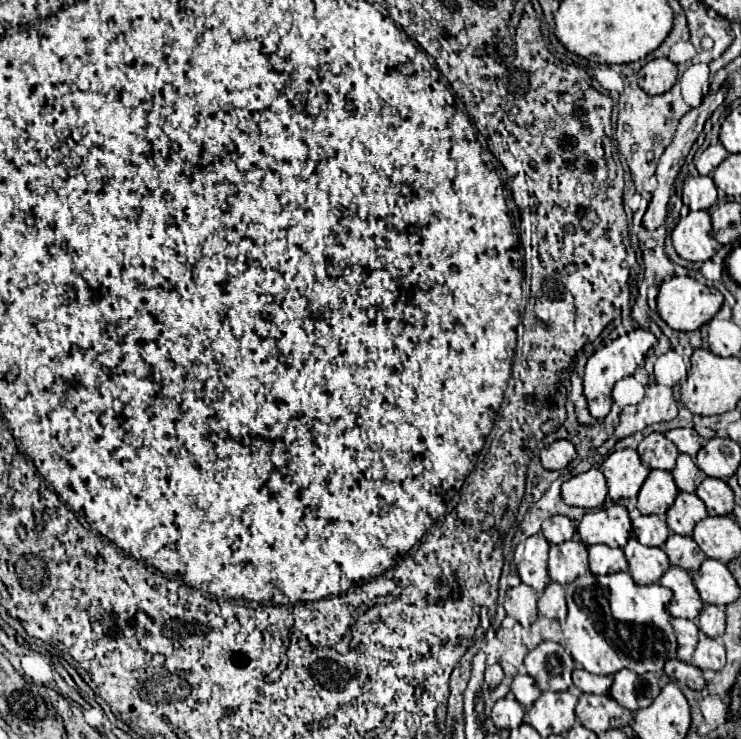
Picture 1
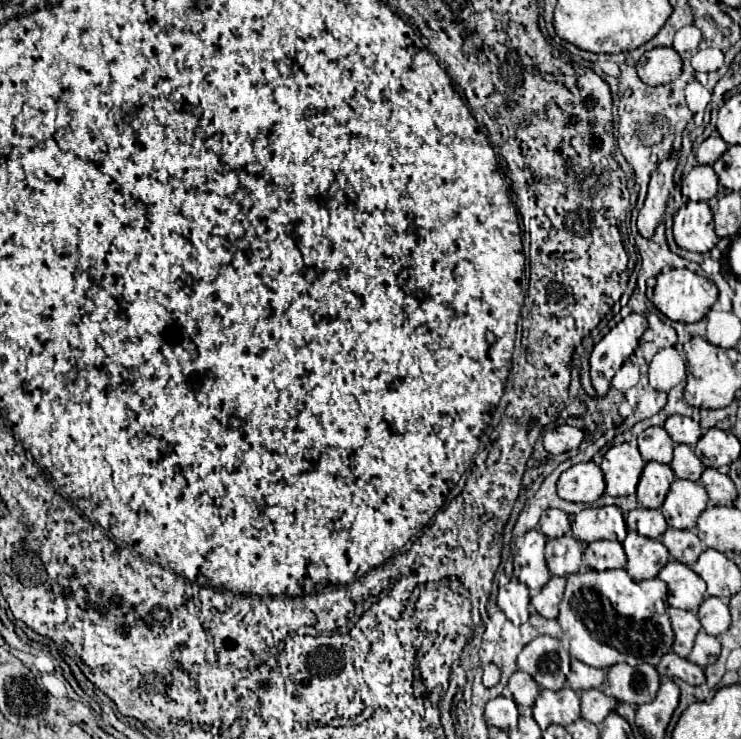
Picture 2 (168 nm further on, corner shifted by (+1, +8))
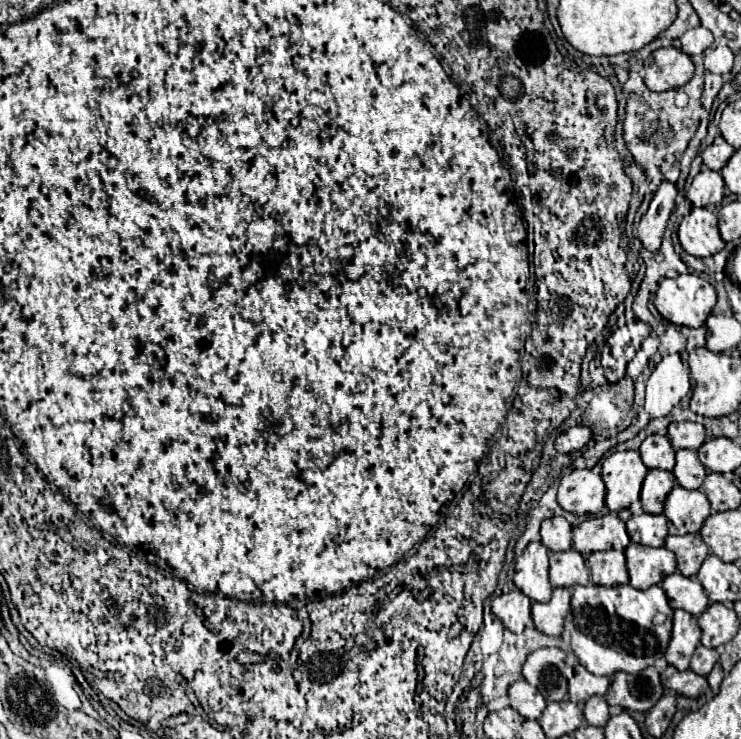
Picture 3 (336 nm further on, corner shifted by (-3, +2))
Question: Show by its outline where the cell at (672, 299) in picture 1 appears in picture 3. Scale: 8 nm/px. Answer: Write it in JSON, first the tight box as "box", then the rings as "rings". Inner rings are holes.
{"box":[654,274,716,328],"rings":[[[696,274],[664,278],[658,286],[654,306],[668,322],[698,328],[716,306],[716,290]]]}

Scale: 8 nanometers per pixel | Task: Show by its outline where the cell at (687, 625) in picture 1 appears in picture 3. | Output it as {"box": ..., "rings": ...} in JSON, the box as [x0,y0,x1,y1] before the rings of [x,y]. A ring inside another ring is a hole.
{"box":[666,610,700,670],"rings":[[[674,610],[674,626],[672,638],[666,648],[666,662],[676,670],[688,670],[690,658],[700,644],[700,626],[696,618],[684,610]]]}

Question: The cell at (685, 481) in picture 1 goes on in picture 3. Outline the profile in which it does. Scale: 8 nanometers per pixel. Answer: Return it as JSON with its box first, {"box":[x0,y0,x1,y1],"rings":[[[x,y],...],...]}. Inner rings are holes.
{"box":[672,450,706,490],"rings":[[[676,450],[676,466],[672,472],[678,484],[688,490],[698,490],[706,478],[706,468],[694,450]]]}

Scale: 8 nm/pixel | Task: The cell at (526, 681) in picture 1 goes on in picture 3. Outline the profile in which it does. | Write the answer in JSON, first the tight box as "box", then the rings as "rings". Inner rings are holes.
{"box":[508,680,546,720],"rings":[[[524,680],[514,682],[508,690],[508,696],[510,696],[510,706],[516,712],[520,712],[526,720],[538,720],[540,714],[544,712],[546,700],[534,686],[530,686]]]}

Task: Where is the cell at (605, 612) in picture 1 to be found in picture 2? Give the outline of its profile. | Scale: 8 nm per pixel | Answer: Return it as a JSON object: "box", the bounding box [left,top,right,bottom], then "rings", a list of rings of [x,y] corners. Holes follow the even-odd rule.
{"box":[558,568,674,668],"rings":[[[624,568],[570,574],[558,616],[570,642],[570,656],[594,668],[610,668],[618,662],[630,666],[648,662],[656,666],[674,644],[674,630],[666,614],[666,596],[668,586],[662,580],[634,582]]]}

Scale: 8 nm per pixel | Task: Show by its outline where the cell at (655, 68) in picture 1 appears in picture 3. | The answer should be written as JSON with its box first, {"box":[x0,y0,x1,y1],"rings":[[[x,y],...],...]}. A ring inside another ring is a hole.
{"box":[644,46,694,92],"rings":[[[674,46],[658,48],[644,60],[644,82],[654,92],[682,88],[690,82],[692,74],[694,64],[690,56]]]}

